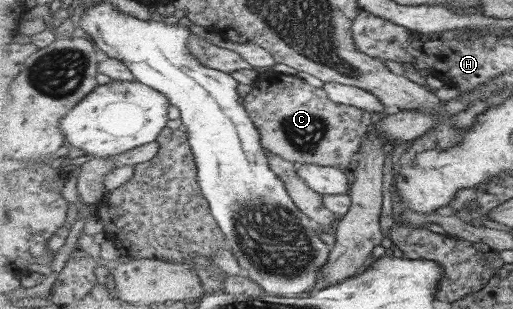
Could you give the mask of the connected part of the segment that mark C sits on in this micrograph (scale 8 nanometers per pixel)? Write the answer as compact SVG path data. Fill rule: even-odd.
M275 71L265 72L257 77L251 91L245 96L244 105L255 127L259 129L261 143L265 150L271 150L294 162L333 166L346 171L350 171L355 163L361 143L374 120L373 115L365 109L333 101L323 87L312 87L295 75Z

